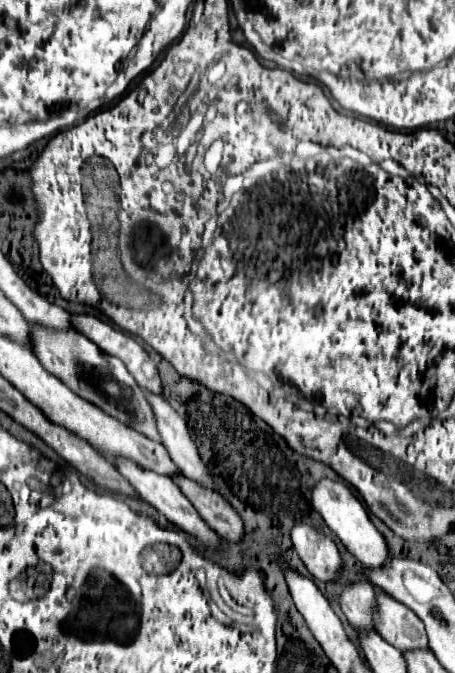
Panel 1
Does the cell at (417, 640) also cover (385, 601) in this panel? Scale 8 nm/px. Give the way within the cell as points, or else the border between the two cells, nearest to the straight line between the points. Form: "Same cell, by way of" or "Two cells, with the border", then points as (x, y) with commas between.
Same cell, by way of (398, 622)

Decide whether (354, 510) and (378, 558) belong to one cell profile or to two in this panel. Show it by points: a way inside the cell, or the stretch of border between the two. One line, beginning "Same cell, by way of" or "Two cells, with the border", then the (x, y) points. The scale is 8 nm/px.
Same cell, by way of (367, 534)

